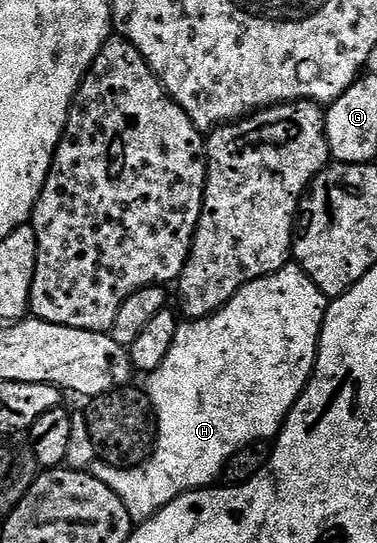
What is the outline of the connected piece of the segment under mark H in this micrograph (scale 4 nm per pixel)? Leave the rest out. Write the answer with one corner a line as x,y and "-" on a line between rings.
289,263
270,275
246,283
217,313
211,313
209,317
203,317
200,321
187,320
185,323
177,324
174,343
170,343
170,352
167,353
166,359
162,359
162,367
158,367
146,377
146,381
148,381
146,392
148,400
152,402
152,412
156,419
156,447
152,450
152,456
137,469
115,469
113,465
107,465
106,462
97,460
90,470
92,476
97,477
102,483
106,483
106,487
110,487
110,491
114,491
114,495
118,495
118,499
122,499
122,507
126,507
132,522
149,521
159,509
166,507
174,499
181,497
183,493
192,493
195,489
211,486
215,482
212,480
215,477
217,480
223,474
224,464
238,451
242,451
242,447
271,442
280,434
281,425
287,419
296,400
304,394
304,388
312,378
312,369
316,365
316,352
320,346
322,323
329,304
329,298
325,297
323,291
313,283
310,275
306,275
306,271
302,271
299,265

